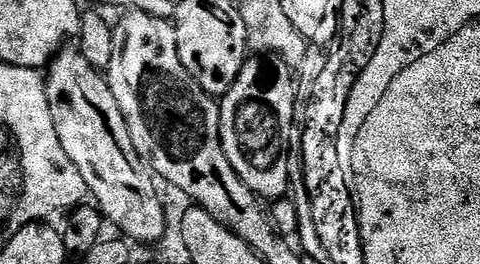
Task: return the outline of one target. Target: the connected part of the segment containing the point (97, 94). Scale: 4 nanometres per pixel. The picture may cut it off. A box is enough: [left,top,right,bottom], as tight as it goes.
[45,50,160,244]

